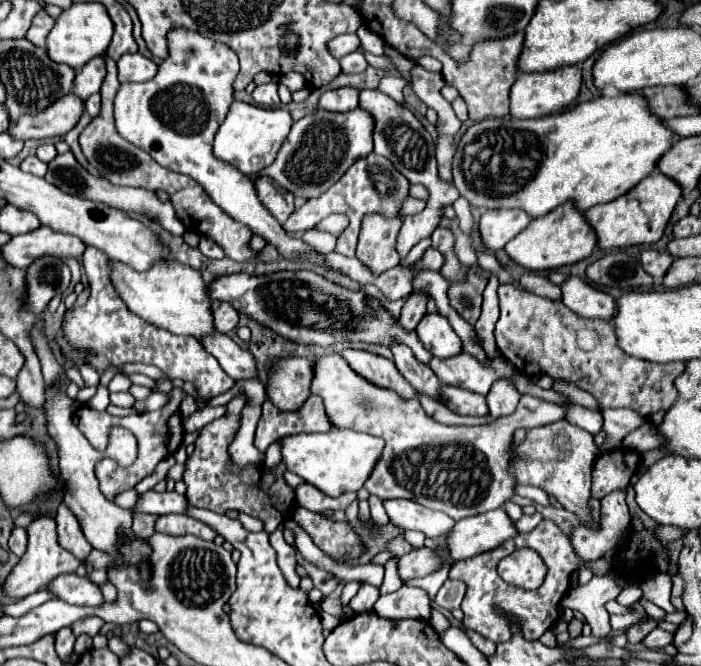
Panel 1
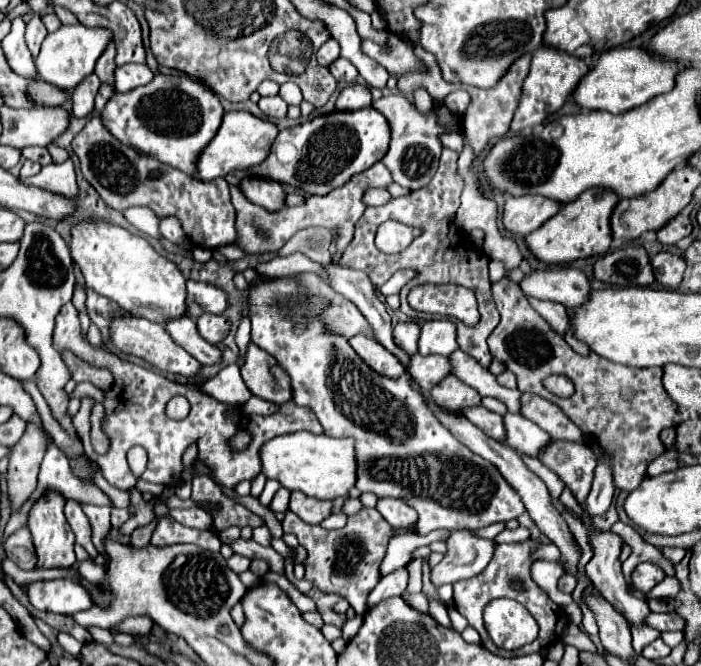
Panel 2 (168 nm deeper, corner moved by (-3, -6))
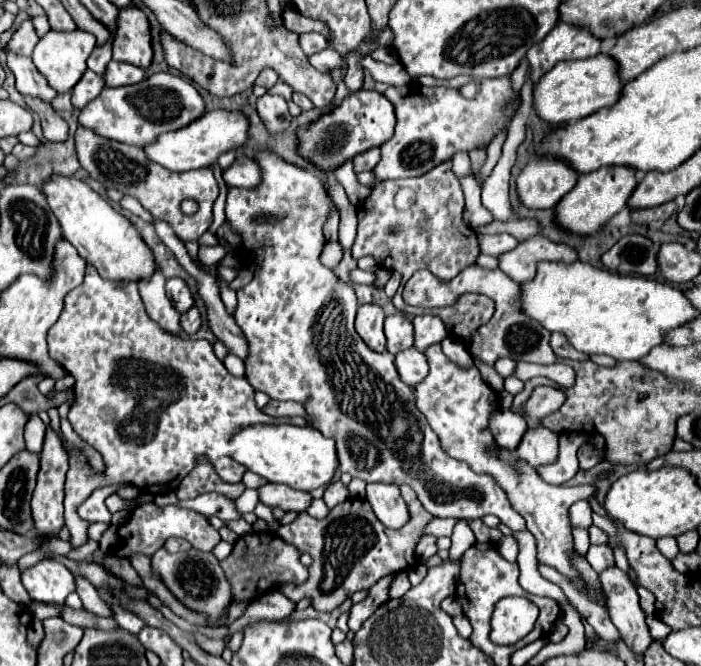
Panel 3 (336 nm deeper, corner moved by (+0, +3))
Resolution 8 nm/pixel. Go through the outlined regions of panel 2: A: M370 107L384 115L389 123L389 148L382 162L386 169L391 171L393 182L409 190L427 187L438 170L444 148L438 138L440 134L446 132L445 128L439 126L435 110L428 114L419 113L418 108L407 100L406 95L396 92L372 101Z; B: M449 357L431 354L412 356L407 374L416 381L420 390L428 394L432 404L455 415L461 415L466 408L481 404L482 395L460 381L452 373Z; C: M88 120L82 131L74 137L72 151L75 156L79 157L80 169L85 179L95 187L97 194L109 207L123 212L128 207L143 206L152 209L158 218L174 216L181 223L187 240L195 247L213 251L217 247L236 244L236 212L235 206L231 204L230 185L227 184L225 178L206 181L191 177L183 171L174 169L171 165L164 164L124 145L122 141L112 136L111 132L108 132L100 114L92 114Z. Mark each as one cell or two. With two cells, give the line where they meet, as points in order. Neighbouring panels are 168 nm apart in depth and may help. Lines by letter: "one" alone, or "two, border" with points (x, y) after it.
A: one
B: two, border (452, 374), (444, 377), (428, 393)
C: one

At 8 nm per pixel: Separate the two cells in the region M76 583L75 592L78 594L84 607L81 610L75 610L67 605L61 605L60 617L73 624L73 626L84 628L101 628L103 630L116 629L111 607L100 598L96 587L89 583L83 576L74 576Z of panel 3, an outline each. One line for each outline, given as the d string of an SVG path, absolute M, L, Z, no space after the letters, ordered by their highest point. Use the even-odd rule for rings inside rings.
M74 576L76 583L75 592L78 594L84 609L96 614L99 617L110 618L113 617L111 607L100 598L96 587L93 587L92 583L89 583L87 578L83 576Z
M61 605L60 609L60 617L62 617L65 622L68 622L68 624L73 624L73 626L79 627L80 629L101 628L103 630L112 630L117 628L114 617L99 617L84 609L84 607L81 610L75 610L67 605Z

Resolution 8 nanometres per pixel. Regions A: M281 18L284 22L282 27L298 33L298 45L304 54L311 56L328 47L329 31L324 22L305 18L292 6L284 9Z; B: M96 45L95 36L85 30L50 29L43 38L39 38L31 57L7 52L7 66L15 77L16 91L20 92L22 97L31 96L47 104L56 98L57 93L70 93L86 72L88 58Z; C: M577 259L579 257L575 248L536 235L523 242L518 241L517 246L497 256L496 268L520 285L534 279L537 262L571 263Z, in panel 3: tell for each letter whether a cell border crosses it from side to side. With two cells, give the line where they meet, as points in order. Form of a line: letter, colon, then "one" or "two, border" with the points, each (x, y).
A: two, border (298, 34), (315, 30), (327, 38)
B: two, border (31, 57), (30, 59), (37, 71), (57, 92)
C: one

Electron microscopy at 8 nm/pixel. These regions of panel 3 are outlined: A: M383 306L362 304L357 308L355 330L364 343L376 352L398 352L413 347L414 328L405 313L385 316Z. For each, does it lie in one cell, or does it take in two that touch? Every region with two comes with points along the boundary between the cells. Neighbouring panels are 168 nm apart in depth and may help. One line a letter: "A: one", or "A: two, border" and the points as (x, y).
A: two, border (386, 316), (382, 325), (385, 350)

